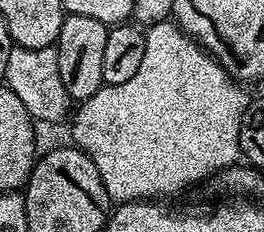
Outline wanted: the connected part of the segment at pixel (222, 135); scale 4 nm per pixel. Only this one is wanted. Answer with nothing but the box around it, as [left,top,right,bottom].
[70,21,248,204]

